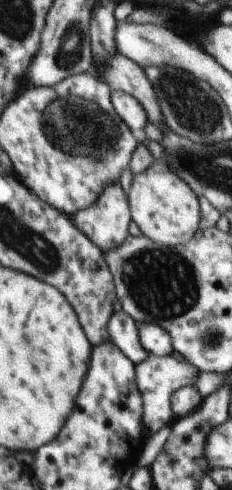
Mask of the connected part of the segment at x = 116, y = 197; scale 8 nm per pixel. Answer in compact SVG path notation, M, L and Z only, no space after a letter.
M120 183L108 185L98 203L82 209L74 219L105 253L118 249L129 239L130 225L135 221L130 197Z

